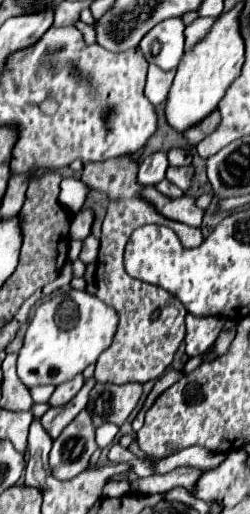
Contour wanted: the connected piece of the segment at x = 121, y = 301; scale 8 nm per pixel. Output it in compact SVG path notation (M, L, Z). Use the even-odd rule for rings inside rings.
M120 155L116 159L108 159L102 163L88 163L82 169L82 181L90 189L106 193L110 199L102 223L100 255L98 255L98 269L96 269L96 285L98 285L96 297L118 311L120 325L110 349L100 355L94 377L100 383L114 383L114 385L124 385L132 381L136 383L156 381L172 363L174 353L178 351L184 339L184 305L161 287L138 279L126 279L124 247L132 231L142 225L154 223L174 229L174 233L178 235L184 247L198 247L204 241L202 231L198 227L188 227L184 223L176 223L176 221L168 221L166 217L160 217L154 205L140 195L144 185L136 181L136 173L138 173L138 161L132 159L130 155ZM154 309L160 309L160 317L156 321L150 321Z

